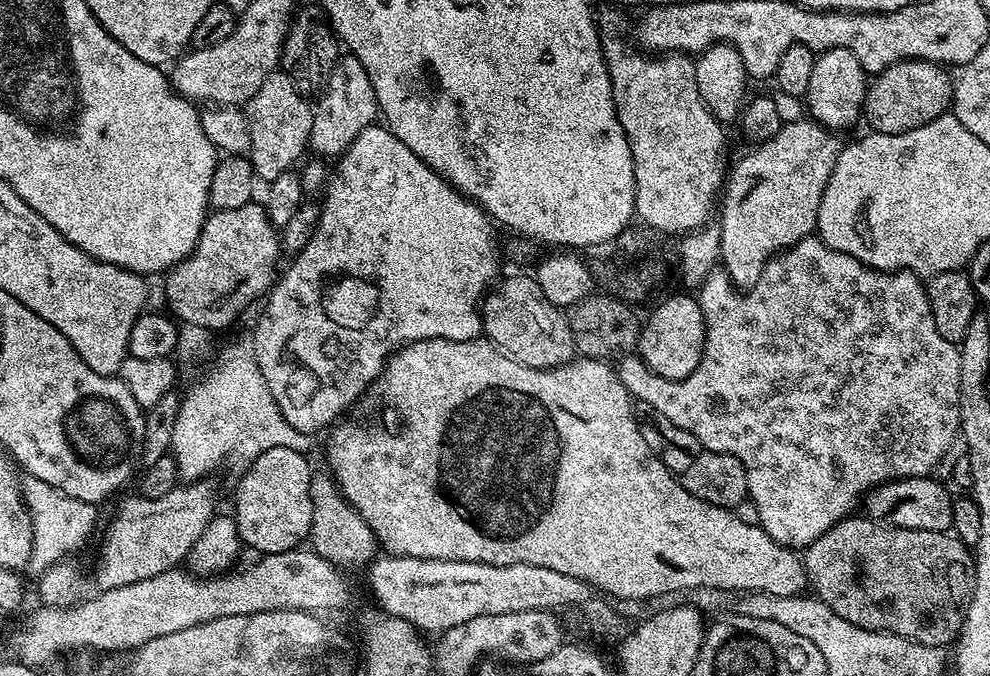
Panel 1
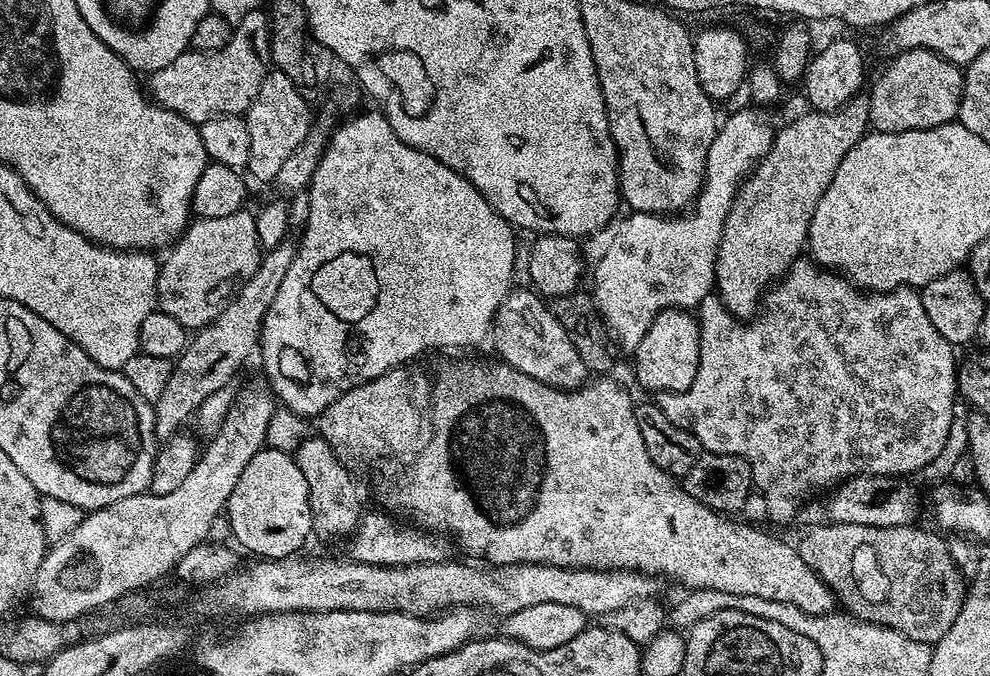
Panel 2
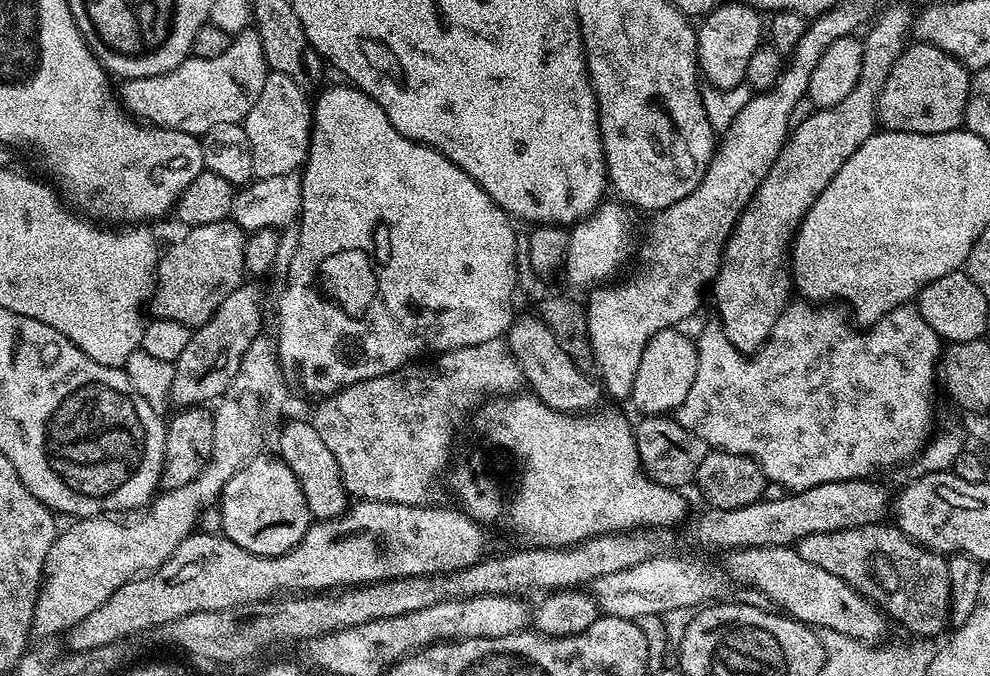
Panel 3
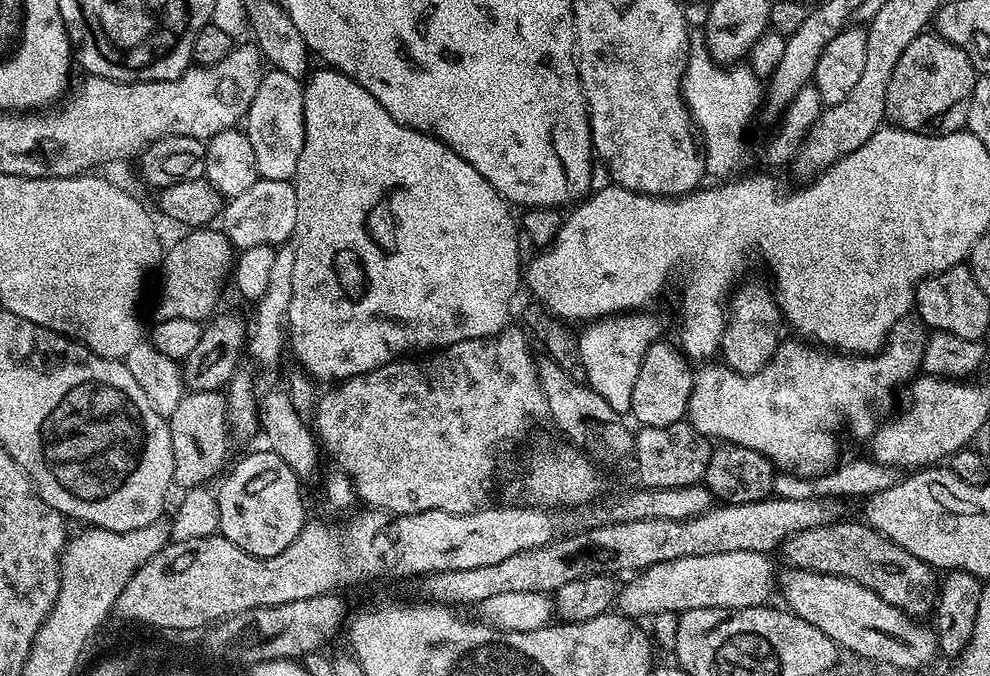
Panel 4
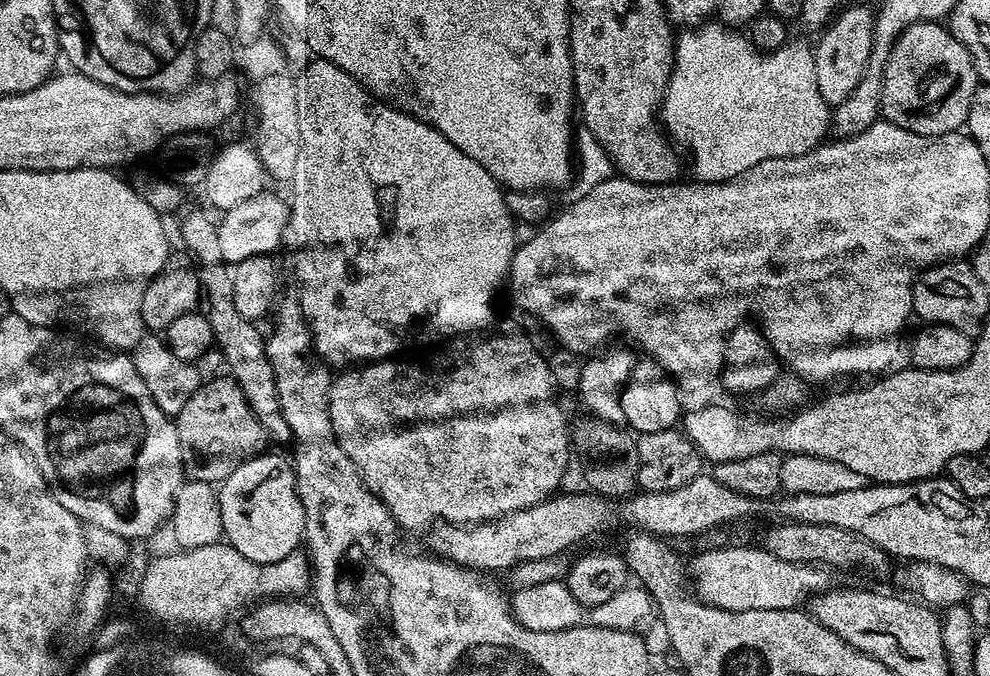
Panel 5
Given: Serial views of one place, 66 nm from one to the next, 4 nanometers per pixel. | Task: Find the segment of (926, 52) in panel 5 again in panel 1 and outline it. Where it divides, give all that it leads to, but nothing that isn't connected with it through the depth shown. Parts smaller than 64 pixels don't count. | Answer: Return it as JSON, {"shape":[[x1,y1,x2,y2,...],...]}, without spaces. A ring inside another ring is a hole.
{"shape":[[903,60,882,70,864,93,863,123,868,123,872,132,902,134,945,115,952,102,953,81,942,71,931,60]]}

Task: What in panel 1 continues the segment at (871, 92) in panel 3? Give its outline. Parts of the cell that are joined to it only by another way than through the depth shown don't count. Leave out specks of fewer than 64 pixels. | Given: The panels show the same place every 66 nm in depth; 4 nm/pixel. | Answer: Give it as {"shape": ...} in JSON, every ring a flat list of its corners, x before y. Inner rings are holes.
{"shape":[[801,118,789,124,781,123,780,128,769,140,755,147,758,149,749,156,742,157,733,168,731,165,722,189,722,203,718,208,718,243,723,271,728,273,728,279,737,288,751,288,762,274,764,264,776,253,816,232,822,194,842,147,842,141,836,136,839,135,835,131,823,128,811,118]]}

